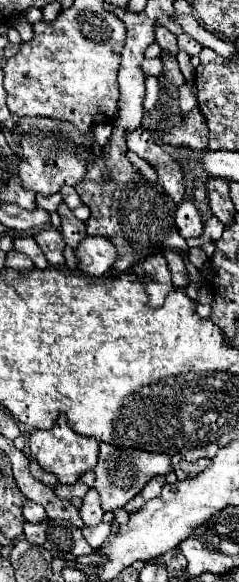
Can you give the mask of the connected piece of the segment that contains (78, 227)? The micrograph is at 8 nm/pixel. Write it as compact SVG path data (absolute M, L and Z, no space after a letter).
M60 203L58 215L60 215L60 219L62 219L62 235L64 235L66 245L70 245L72 249L78 247L78 243L86 237L86 227L84 227L84 223L74 217L74 213L66 207L66 203Z

